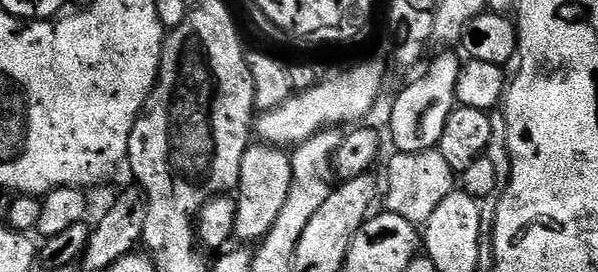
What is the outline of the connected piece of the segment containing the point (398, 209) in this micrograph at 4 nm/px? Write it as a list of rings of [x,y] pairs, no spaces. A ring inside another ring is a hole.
[[[437,148],[422,152],[397,152],[389,160],[389,189],[384,189],[383,204],[388,211],[407,218],[407,222],[423,226],[435,214],[439,202],[455,191],[455,173]]]

